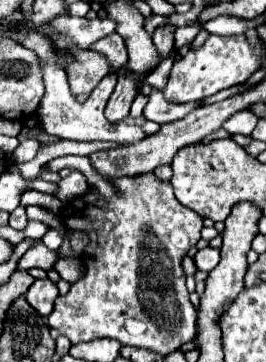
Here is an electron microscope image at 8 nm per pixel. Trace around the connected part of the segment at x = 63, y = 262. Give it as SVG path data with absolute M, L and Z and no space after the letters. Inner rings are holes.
M61 257L55 261L53 269L59 273L61 279L65 279L69 283L75 283L83 277L83 263L77 257Z

